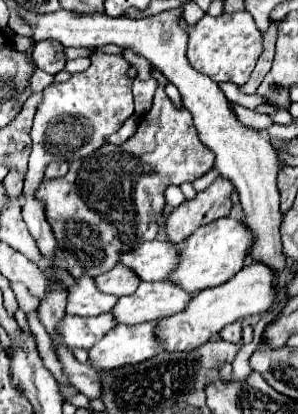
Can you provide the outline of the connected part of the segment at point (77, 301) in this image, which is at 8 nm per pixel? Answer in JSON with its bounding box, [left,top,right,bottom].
[66,275,120,315]

